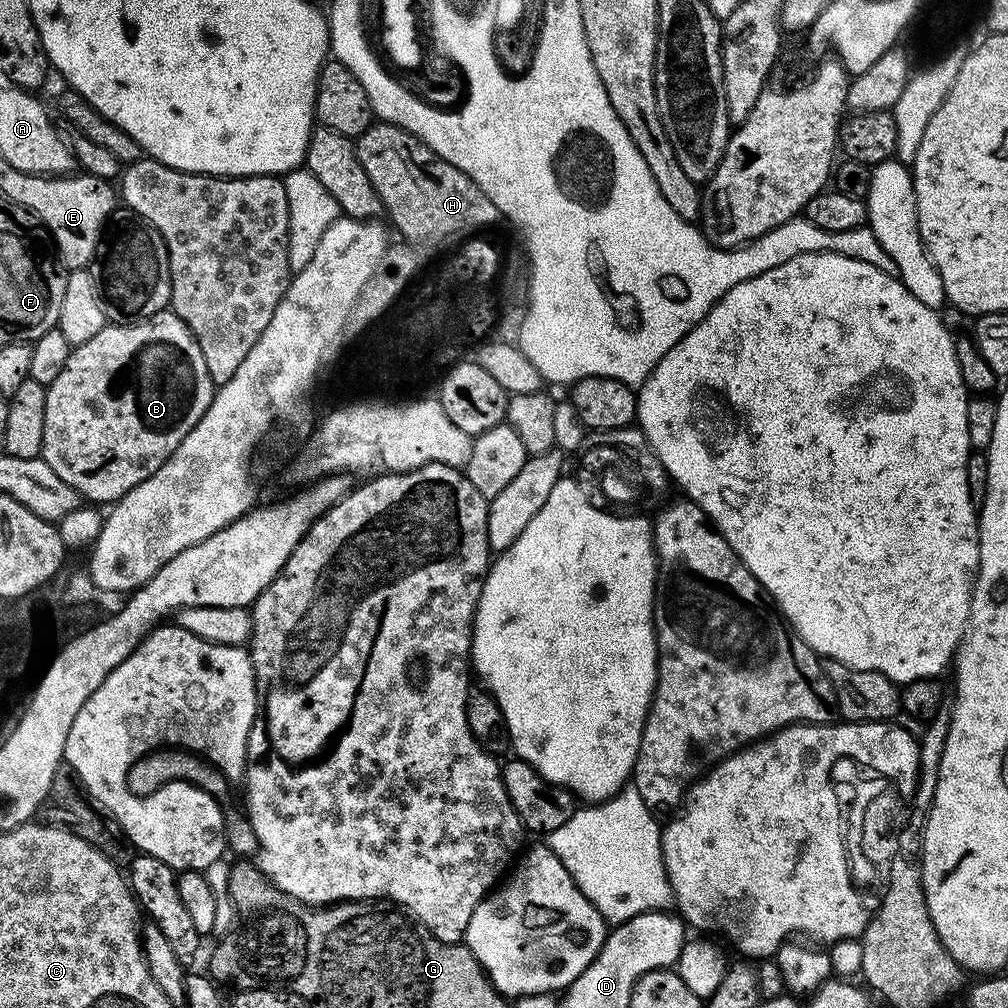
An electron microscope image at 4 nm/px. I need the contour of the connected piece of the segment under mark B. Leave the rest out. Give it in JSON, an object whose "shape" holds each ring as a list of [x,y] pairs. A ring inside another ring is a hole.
{"shape":[[[165,310],[137,324],[108,324],[90,342],[75,345],[68,353],[66,366],[44,393],[46,422],[42,422],[40,456],[85,501],[111,506],[132,487],[150,478],[178,450],[182,438],[206,414],[214,385],[194,334],[175,312]]]}

